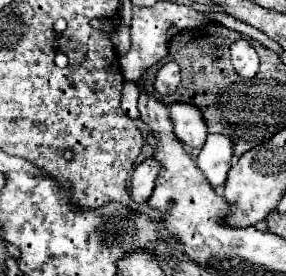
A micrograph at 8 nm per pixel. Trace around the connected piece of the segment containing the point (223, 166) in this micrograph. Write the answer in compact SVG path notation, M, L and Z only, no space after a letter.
M208 134L208 140L196 158L200 170L204 172L212 188L222 186L226 182L226 174L232 168L232 160L232 140L224 134Z

